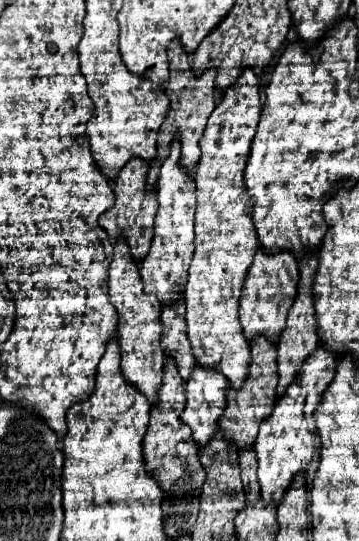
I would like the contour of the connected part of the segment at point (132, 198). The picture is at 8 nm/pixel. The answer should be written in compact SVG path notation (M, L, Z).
M131 159L119 171L119 177L113 183L113 193L115 193L113 209L99 217L99 225L107 231L107 235L113 241L121 237L127 241L131 249L131 257L135 261L143 259L143 255L147 255L147 247L151 247L151 231L153 231L153 219L157 211L157 193L147 191L147 171L149 171L149 163L141 159Z

